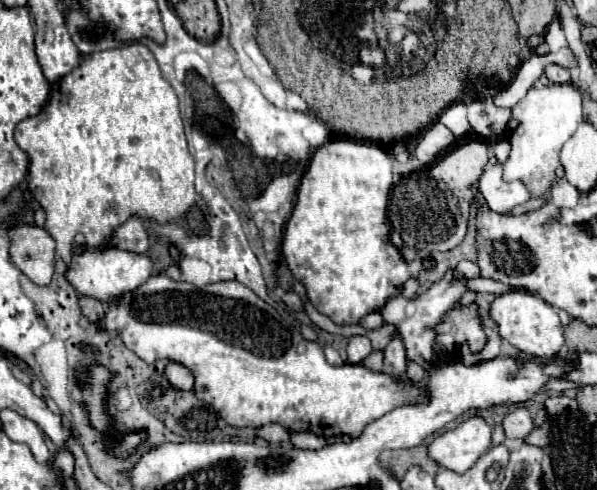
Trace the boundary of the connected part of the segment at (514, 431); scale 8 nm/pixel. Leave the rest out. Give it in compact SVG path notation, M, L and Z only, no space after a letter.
M517 407L503 419L507 439L525 439L533 431L533 419L525 407Z

